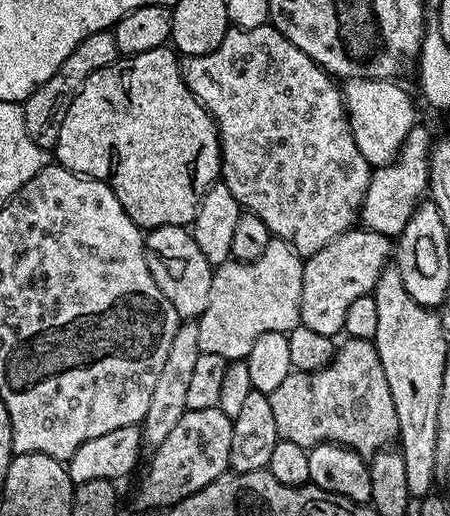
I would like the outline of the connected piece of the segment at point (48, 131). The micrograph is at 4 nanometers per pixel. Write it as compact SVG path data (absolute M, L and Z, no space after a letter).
M111 29L87 34L78 44L78 48L74 48L74 52L70 52L70 56L62 60L58 72L54 72L54 76L50 76L46 84L42 84L35 92L23 99L26 132L30 132L30 140L34 140L34 144L38 144L46 151L55 151L58 144L58 132L62 132L62 120L66 120L66 112L74 96L90 75L116 61L119 54L116 35Z

